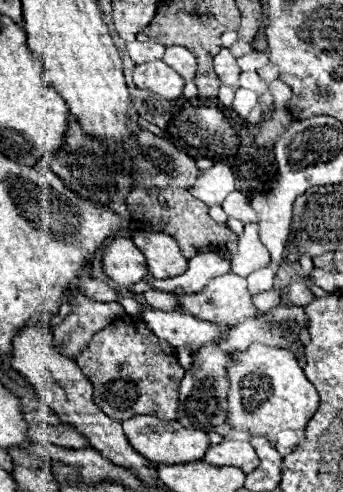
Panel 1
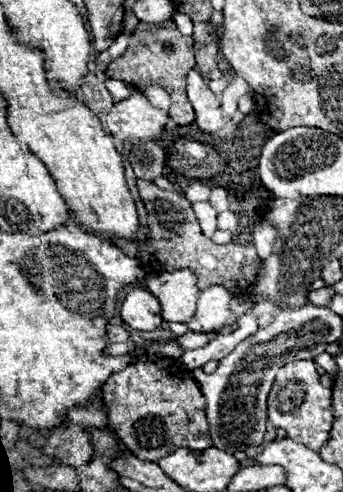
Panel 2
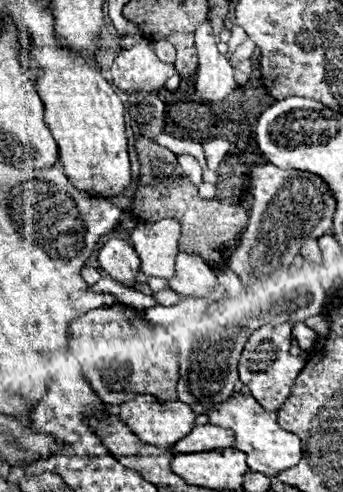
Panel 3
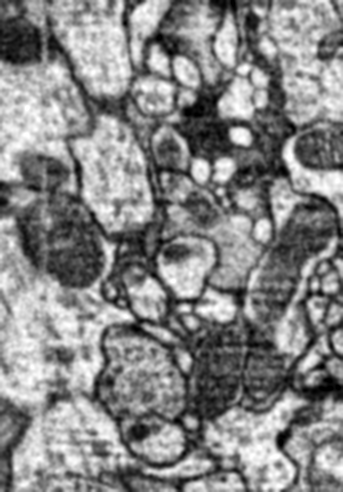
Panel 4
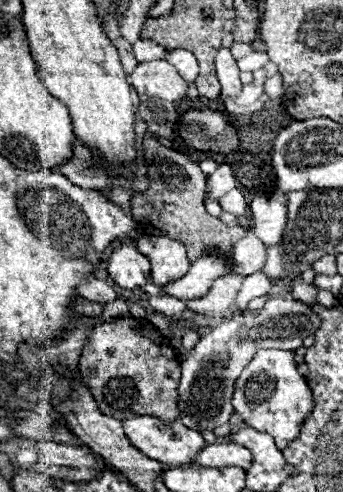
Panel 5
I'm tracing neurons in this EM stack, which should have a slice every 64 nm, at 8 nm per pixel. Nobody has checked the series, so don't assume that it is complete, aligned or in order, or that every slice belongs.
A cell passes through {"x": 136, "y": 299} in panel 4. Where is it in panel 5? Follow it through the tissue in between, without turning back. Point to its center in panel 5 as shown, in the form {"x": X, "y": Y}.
{"x": 128, "y": 267}

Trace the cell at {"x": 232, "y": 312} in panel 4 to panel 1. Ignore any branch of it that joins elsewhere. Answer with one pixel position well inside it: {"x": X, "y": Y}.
{"x": 209, "y": 266}

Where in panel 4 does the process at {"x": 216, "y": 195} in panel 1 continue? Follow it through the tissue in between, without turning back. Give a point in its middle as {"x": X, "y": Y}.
{"x": 224, "y": 168}

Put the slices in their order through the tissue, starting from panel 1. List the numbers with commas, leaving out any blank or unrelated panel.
1, 5, 2, 3, 4

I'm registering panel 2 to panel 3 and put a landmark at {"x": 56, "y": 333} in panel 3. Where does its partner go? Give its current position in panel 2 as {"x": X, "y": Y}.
{"x": 93, "y": 394}

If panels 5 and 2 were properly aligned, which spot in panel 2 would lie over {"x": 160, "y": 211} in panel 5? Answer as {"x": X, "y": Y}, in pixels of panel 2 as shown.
{"x": 159, "y": 245}

